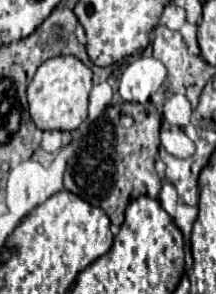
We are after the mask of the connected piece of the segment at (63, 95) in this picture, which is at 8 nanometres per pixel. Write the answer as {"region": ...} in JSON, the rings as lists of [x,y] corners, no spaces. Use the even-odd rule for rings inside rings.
{"region":[[[61,55],[45,61],[27,87],[31,119],[39,129],[73,131],[87,119],[87,97],[93,87],[92,70],[77,57]]]}

